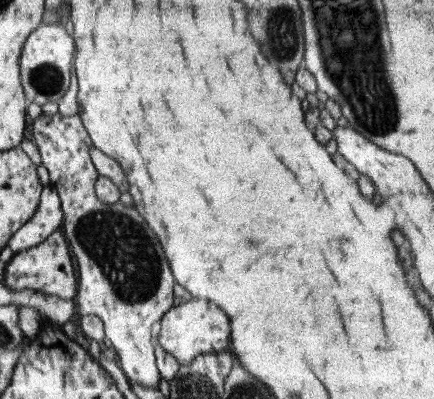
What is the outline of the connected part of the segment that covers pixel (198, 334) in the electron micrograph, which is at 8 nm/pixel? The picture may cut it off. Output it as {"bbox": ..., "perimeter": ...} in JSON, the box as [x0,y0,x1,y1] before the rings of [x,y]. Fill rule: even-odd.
{"bbox":[155,300,230,365],"perimeter":[[[191,300],[177,306],[172,305],[170,310],[164,313],[156,328],[158,338],[155,342],[176,358],[180,365],[188,365],[194,357],[204,352],[230,350],[228,330],[230,330],[230,318],[226,316],[226,312],[208,302]]]}

